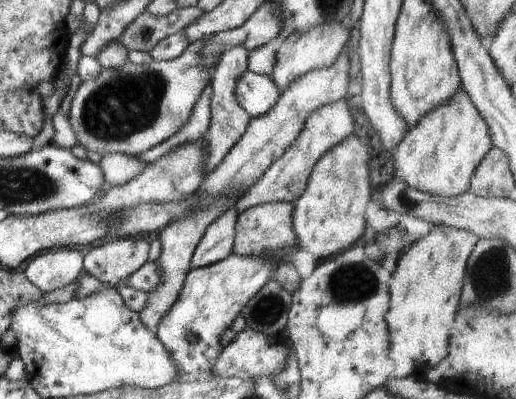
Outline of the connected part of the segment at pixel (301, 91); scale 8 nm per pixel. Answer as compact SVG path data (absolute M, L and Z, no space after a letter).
M343 47L342 53L335 59L335 62L330 67L319 67L315 70L303 73L298 76L279 97L278 103L266 114L257 118L252 118L249 121L247 130L243 136L237 141L237 144L229 151L229 154L223 159L222 163L214 168L214 171L205 176L198 188L196 195L199 195L202 200L197 209L192 209L187 217L181 220L174 221L167 225L159 235L162 251L157 262L160 264L162 270L160 271L161 282L159 286L148 293L148 301L145 308L139 313L140 319L143 324L156 336L157 327L162 316L167 314L171 305L178 299L182 284L184 283L187 273L190 271L190 260L203 238L204 232L207 227L223 212L235 206L235 202L239 200L239 196L245 192L252 184L255 184L259 178L267 172L267 169L278 159L283 156L283 153L292 145L292 142L299 136L303 130L307 117L315 112L315 109L321 108L323 105L337 102L338 100L345 99L348 93L348 86L350 84L349 77L349 60L350 56L347 53L347 47Z

